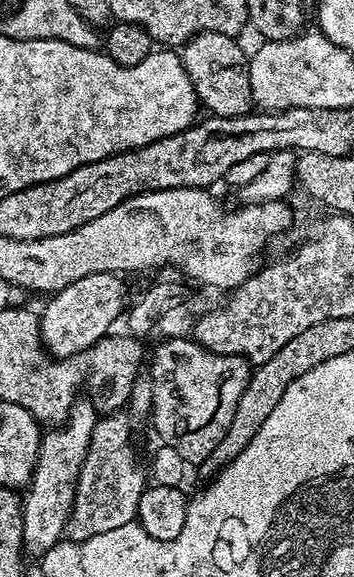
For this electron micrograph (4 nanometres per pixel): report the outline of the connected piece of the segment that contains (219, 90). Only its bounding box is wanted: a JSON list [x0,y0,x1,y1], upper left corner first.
[180,33,254,117]

